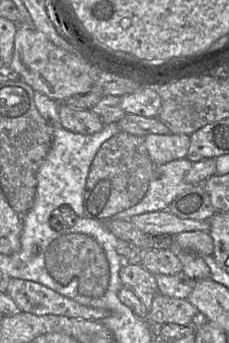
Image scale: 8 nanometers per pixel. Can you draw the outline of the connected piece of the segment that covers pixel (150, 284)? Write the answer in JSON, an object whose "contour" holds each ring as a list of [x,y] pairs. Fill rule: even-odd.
{"contour":[[[124,263],[120,270],[122,286],[130,289],[145,307],[145,317],[149,321],[149,311],[152,301],[158,294],[158,288],[154,276],[141,264]]]}

